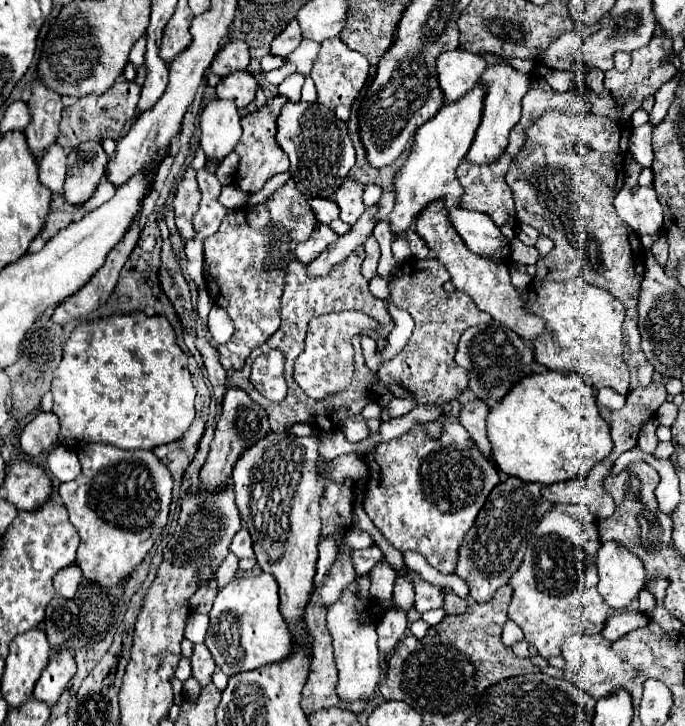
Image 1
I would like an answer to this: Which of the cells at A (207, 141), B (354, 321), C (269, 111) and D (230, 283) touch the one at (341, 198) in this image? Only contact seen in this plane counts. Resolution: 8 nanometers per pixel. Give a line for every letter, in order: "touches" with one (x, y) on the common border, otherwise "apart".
A: apart
B: apart
C: apart
D: apart

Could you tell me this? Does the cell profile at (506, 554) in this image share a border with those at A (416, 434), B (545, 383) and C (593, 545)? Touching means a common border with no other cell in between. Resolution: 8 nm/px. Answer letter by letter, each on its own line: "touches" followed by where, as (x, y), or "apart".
A: touches (471, 526)
B: touches (527, 481)
C: touches (528, 543)

